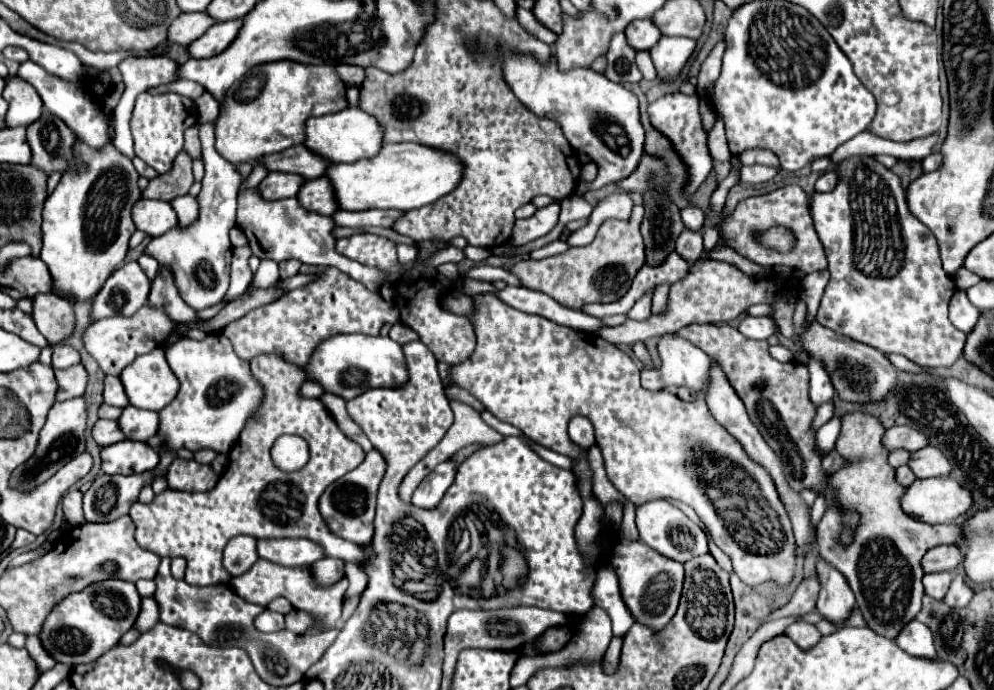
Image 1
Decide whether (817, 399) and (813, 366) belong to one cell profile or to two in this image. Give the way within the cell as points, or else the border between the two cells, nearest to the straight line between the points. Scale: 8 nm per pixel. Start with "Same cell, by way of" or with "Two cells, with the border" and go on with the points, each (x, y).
Same cell, by way of (816, 383)

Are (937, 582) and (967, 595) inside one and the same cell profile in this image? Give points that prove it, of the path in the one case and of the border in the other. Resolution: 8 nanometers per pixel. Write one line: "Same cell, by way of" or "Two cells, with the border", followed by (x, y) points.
Two cells, with the border (943, 601), (945, 595), (949, 592), (949, 587), (951, 586), (954, 577), (954, 572)

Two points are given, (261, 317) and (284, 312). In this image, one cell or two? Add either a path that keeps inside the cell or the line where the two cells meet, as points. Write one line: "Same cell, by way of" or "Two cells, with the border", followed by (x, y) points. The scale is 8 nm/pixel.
Same cell, by way of (272, 318)

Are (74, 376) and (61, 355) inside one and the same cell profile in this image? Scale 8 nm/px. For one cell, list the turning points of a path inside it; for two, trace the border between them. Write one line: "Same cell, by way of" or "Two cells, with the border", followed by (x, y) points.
Two cells, with the border (54, 370), (68, 369), (73, 365), (80, 364)

